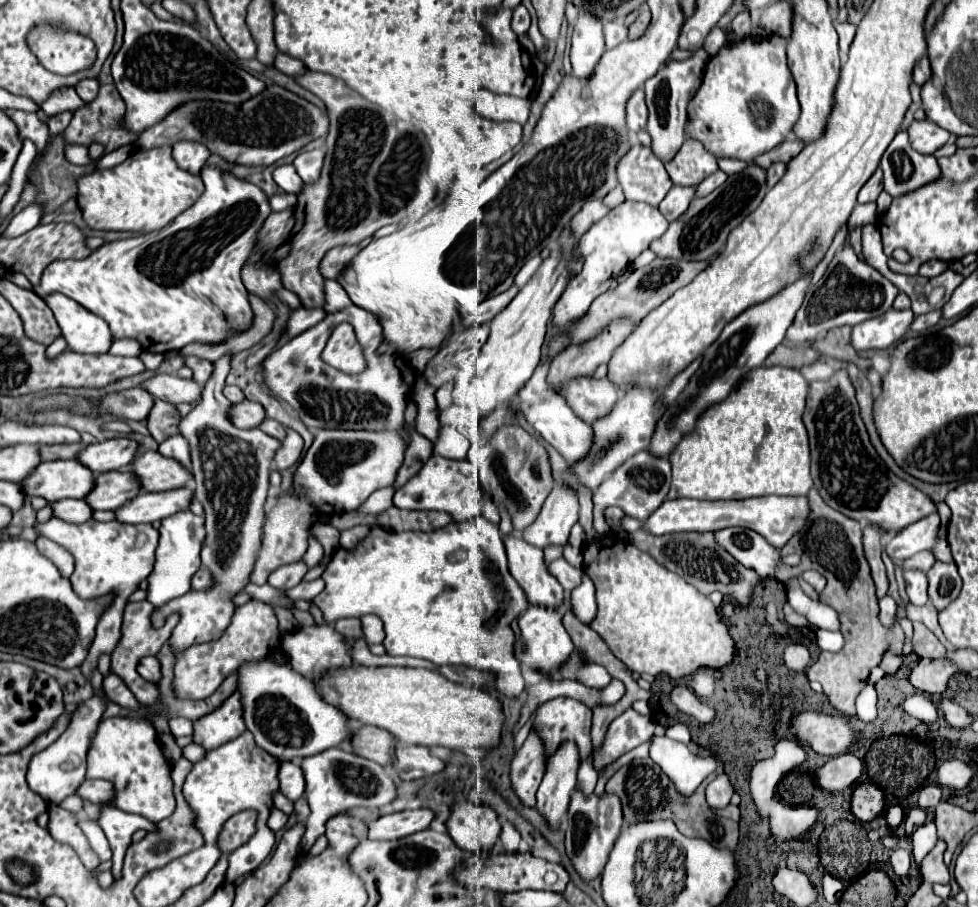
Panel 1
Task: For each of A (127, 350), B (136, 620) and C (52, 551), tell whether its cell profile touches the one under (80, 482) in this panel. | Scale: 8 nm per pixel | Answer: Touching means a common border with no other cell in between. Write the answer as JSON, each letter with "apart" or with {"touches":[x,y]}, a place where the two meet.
{"A":"apart","B":"apart","C":"apart"}

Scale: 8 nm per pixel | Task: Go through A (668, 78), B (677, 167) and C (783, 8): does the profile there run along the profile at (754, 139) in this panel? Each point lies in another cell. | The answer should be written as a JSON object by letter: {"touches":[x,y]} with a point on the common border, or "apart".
{"A":{"touches":[692,97]},"B":{"touches":[703,147]},"C":{"touches":[778,35]}}

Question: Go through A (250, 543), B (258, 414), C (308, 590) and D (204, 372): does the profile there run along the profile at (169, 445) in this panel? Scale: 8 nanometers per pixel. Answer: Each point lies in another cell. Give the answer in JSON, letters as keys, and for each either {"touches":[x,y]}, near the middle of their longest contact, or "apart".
{"A":{"touches":[188,448]},"B":"apart","C":"apart","D":"apart"}

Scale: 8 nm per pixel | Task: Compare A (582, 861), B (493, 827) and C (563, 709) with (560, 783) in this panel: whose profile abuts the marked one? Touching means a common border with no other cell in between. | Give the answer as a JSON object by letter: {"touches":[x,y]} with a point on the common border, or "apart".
{"A":{"touches":[568,805]},"B":"apart","C":{"touches":[564,741]}}

